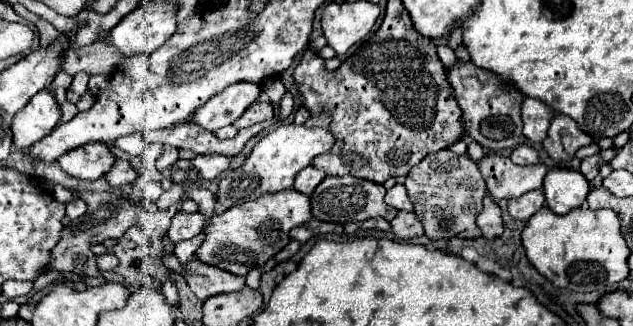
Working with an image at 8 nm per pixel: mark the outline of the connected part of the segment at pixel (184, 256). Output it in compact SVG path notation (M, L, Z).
M199 233L199 235L193 237L193 239L187 239L187 241L177 243L177 245L175 245L175 255L179 257L179 261L181 261L181 263L189 263L191 259L195 259L195 251L201 247L203 239L205 239L205 233Z

